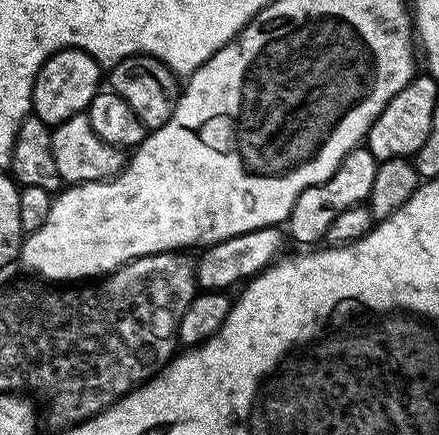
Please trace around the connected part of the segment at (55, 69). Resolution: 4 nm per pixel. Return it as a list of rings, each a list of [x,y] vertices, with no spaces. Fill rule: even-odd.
[[[61,48],[38,70],[32,87],[32,112],[42,122],[55,126],[87,113],[90,102],[102,88],[102,66],[82,48]]]

